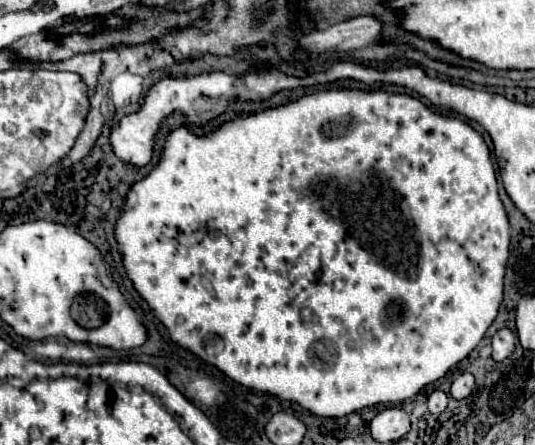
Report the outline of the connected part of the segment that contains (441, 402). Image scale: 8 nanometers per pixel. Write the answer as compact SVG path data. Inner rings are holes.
M435 390L435 392L429 396L427 406L429 406L429 412L431 412L431 414L441 414L441 412L447 408L447 394L441 392L441 390Z

